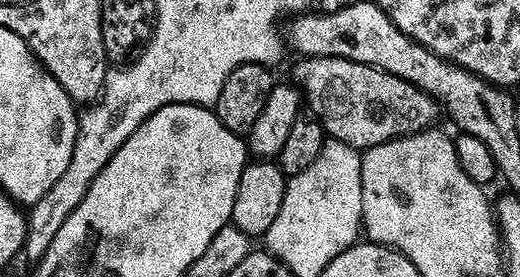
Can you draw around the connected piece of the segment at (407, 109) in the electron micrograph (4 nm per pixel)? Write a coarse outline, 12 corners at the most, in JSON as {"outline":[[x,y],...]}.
{"outline":[[303,58],[310,113],[366,152],[430,131],[433,96],[344,58]]}

